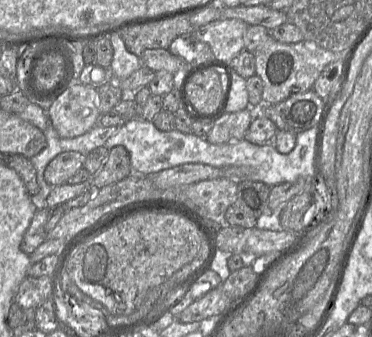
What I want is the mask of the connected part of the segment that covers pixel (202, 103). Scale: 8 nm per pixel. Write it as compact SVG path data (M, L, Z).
M214 69L196 73L186 86L186 94L190 103L199 112L204 114L217 113L224 99L219 73Z

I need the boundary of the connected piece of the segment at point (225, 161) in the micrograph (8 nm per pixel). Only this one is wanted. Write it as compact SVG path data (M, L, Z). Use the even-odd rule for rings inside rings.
M136 117L110 137L104 147L108 150L115 146L125 147L130 155L132 170L137 175L153 175L188 163L201 163L218 168L238 166L248 168L249 180L263 182L269 187L273 187L285 182L295 182L299 178L313 179L318 172L314 165L318 139L316 126L300 132L296 136L295 148L288 154L281 154L272 143L255 145L243 139L214 145L206 138L198 137L193 133L182 133L178 130L161 131L151 121Z

